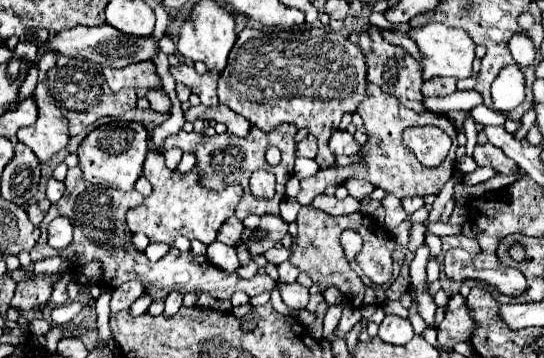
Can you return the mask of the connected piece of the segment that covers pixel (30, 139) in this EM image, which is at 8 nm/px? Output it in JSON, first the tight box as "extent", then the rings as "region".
{"extent":[16,83,68,161],"region":[[[38,83],[32,97],[38,105],[38,121],[20,129],[16,137],[22,139],[40,161],[48,161],[54,153],[68,145],[68,121],[56,105],[56,99],[50,95],[46,83]]]}

